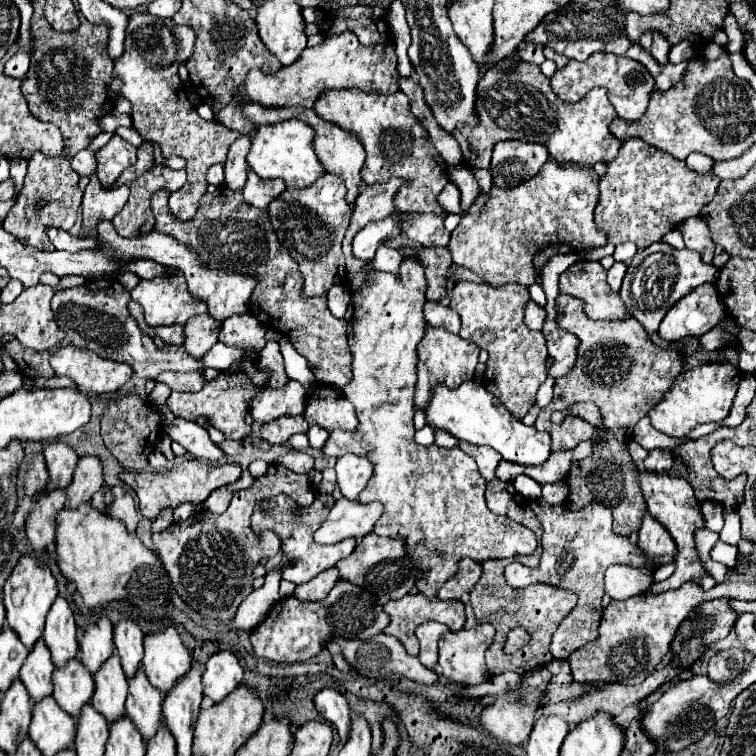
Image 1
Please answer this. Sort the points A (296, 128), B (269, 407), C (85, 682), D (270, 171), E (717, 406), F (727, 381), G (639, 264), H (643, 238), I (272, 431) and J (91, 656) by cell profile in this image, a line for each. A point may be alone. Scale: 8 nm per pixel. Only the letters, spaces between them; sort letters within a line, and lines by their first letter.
A D
B
C
E F
G
H
I
J

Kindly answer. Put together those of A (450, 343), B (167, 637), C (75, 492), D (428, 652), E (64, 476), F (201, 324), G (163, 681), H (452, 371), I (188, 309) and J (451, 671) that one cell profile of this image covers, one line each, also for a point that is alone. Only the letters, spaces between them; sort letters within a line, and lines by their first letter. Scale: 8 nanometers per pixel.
A H
B G
C
D
E
F
I
J

